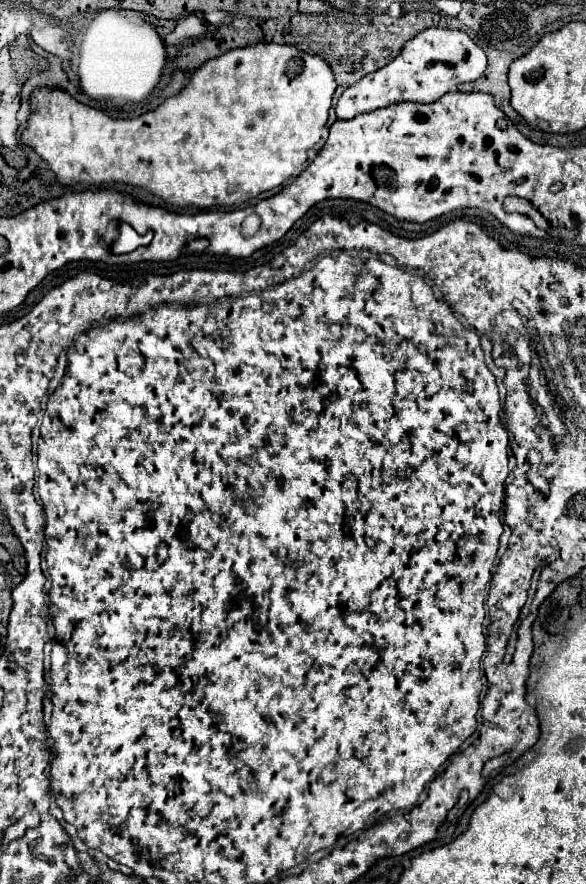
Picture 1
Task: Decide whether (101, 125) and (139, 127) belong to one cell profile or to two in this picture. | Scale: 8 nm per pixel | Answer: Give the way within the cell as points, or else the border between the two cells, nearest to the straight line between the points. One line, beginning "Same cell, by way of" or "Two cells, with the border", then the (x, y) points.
Same cell, by way of (120, 126)

